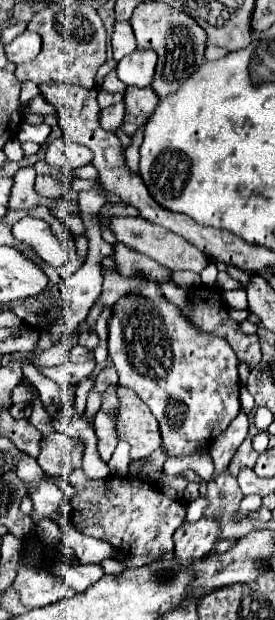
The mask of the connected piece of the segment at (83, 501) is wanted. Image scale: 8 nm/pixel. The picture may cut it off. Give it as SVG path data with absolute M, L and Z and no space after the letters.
M74 471L70 483L76 489L72 499L72 525L90 537L110 543L114 549L120 549L130 555L152 555L160 557L174 551L172 535L182 525L186 509L160 493L150 483L130 483L118 475L108 475L102 481L92 481L84 471Z

